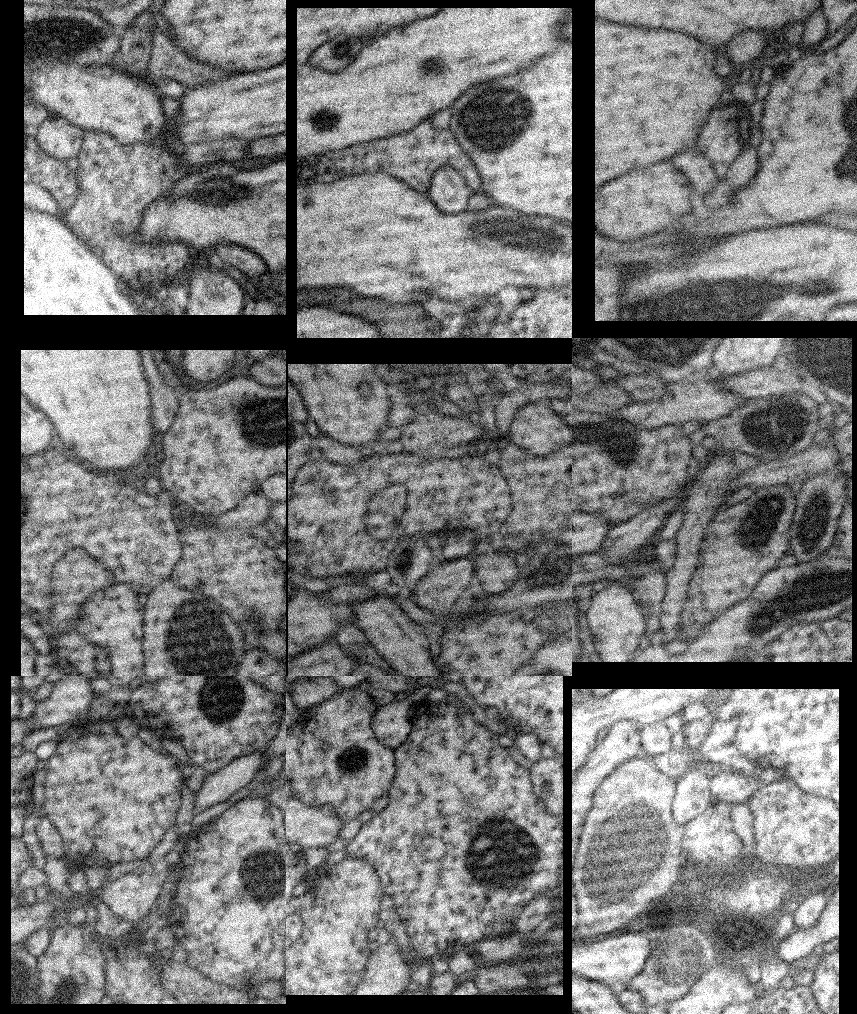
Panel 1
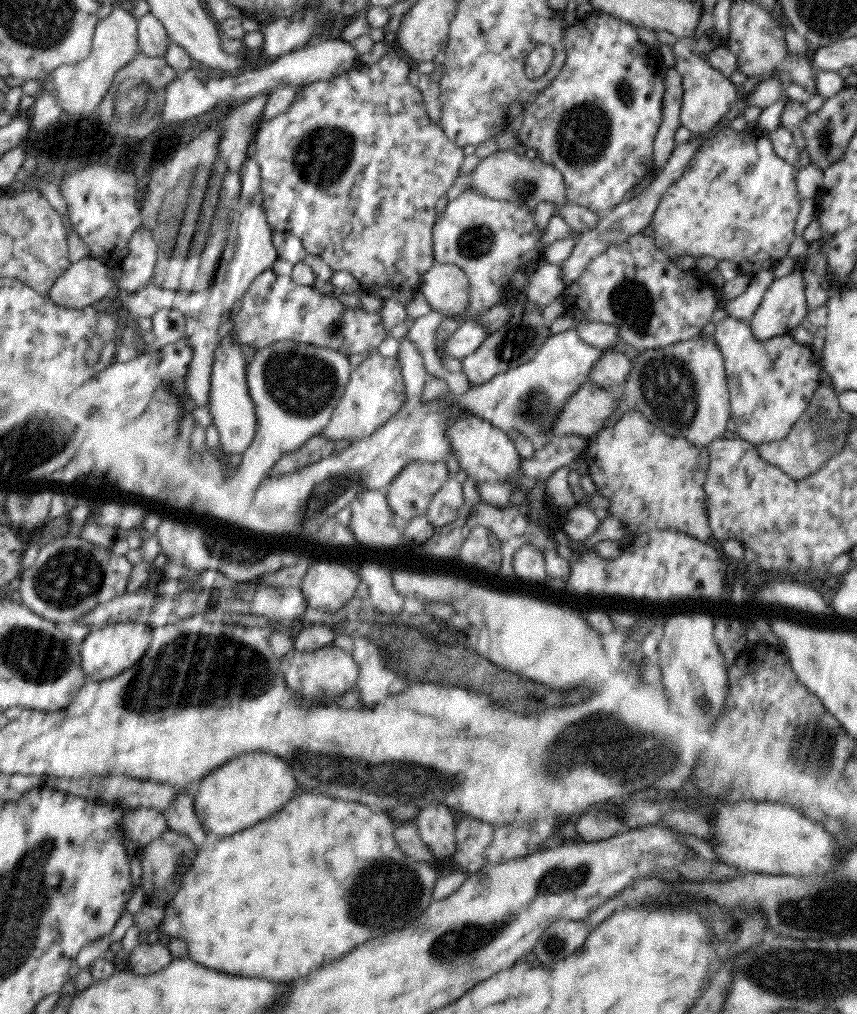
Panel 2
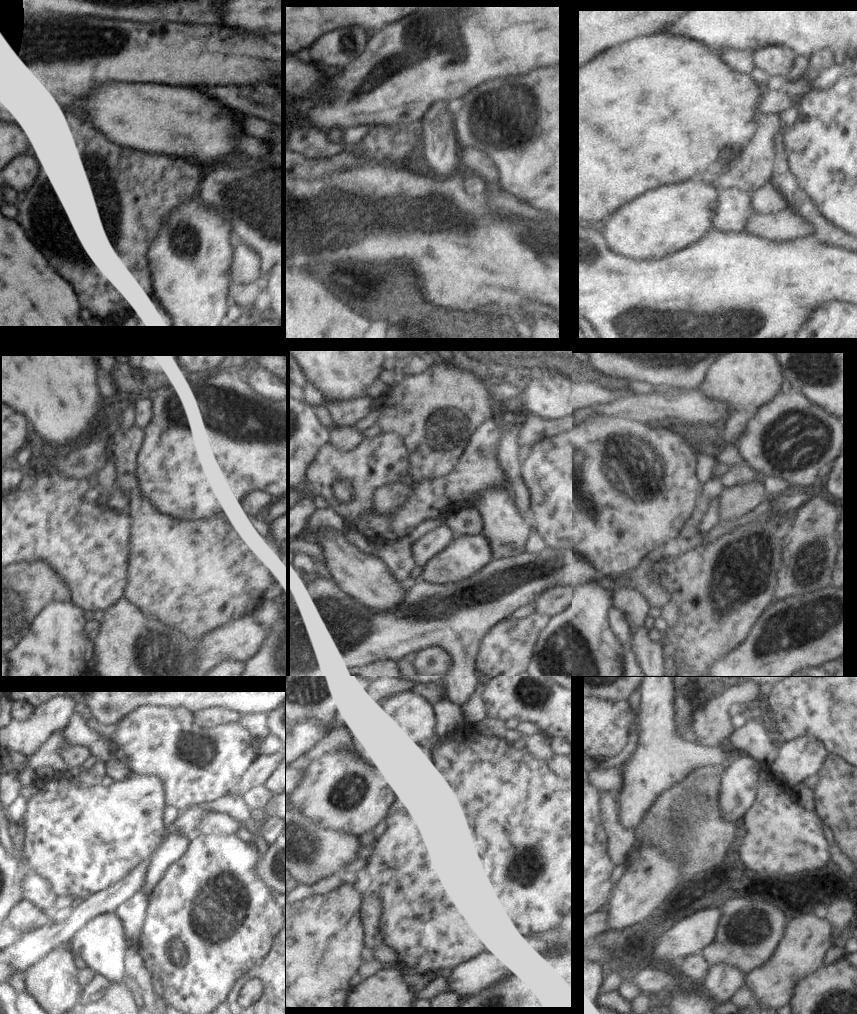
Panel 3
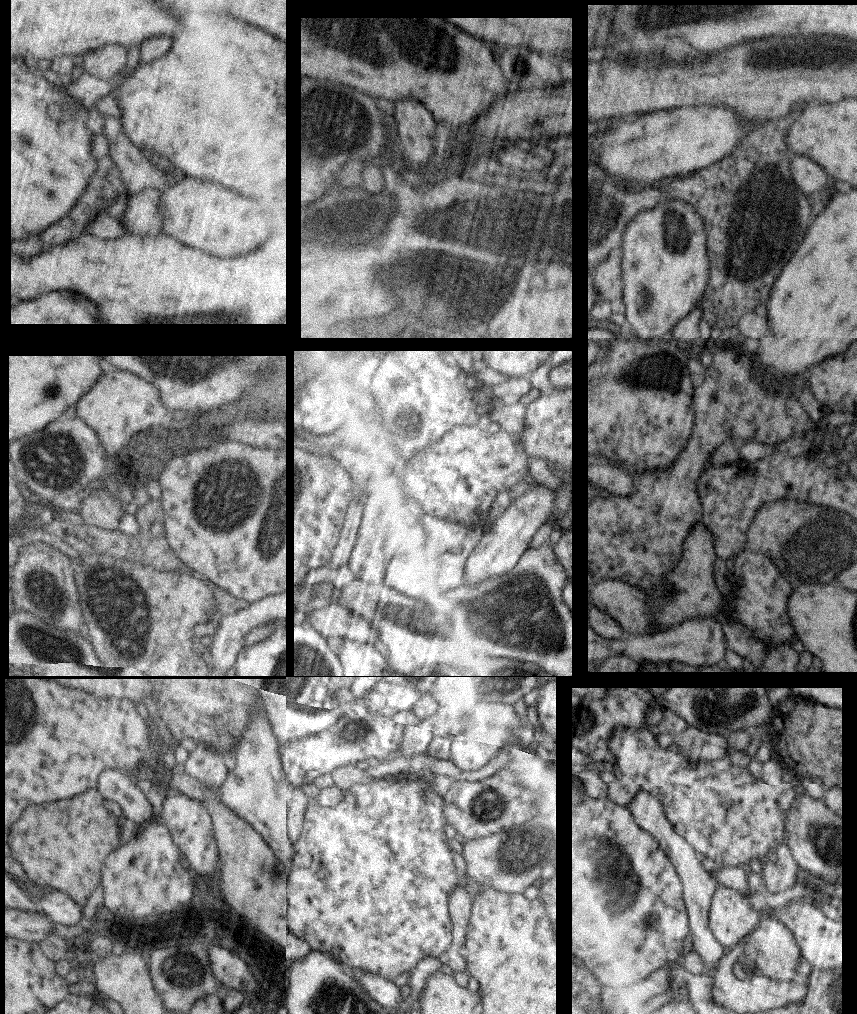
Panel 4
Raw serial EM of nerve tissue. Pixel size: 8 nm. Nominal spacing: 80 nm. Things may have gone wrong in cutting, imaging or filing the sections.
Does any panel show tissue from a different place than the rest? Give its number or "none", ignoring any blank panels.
none

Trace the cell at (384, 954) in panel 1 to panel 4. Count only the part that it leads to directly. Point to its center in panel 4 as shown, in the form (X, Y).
(451, 1010)

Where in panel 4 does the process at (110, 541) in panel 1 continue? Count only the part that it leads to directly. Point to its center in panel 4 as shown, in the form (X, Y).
(730, 494)

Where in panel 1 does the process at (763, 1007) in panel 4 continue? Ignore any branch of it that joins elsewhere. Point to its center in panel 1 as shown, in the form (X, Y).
(190, 987)

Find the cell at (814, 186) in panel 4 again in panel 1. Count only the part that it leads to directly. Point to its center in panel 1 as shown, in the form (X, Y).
(61, 139)

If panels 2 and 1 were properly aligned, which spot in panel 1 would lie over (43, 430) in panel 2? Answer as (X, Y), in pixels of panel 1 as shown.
(789, 608)

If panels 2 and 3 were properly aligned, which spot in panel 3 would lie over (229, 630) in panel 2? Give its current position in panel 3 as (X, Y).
(639, 374)

